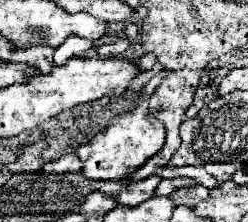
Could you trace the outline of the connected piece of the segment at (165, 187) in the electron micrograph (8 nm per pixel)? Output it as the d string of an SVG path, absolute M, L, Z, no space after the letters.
M170 178L170 180L162 180L160 186L156 188L156 196L170 196L176 188L188 186L188 184L196 184L196 180L192 178Z

